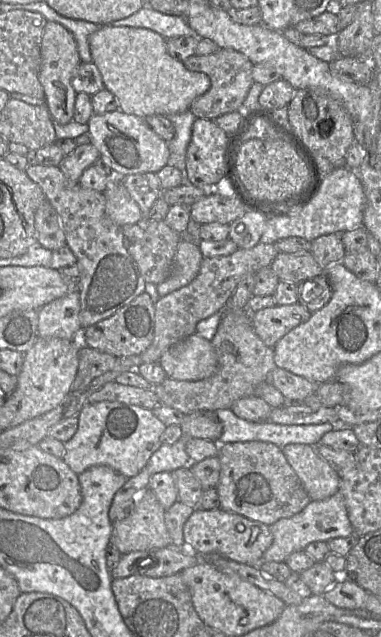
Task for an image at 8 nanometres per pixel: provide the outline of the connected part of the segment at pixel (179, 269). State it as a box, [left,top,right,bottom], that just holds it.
[157,239,204,297]

